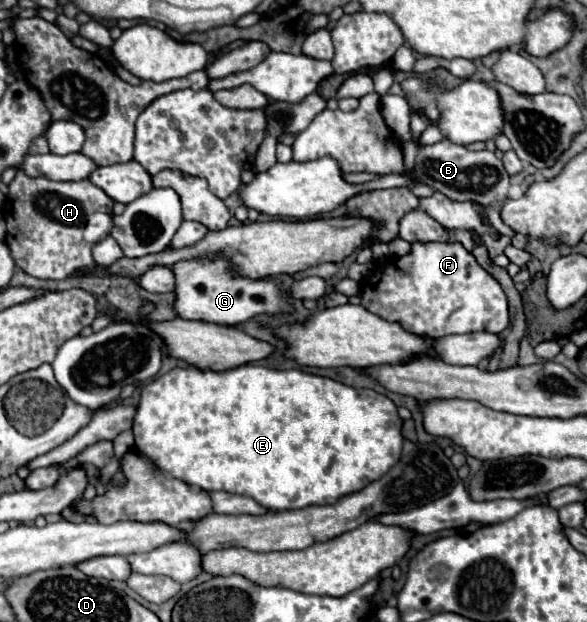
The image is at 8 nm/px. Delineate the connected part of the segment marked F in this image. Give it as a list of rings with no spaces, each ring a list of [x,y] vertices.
[[[413,244],[411,252],[403,258],[389,258],[385,264],[379,262],[363,282],[361,282],[361,306],[369,312],[385,318],[401,322],[409,332],[425,334],[431,338],[443,338],[449,334],[469,334],[469,332],[493,332],[499,334],[509,326],[507,298],[501,290],[499,282],[491,278],[461,244]]]

